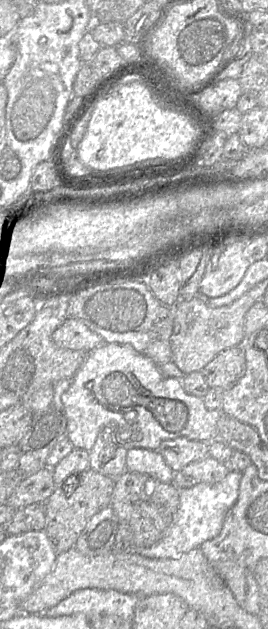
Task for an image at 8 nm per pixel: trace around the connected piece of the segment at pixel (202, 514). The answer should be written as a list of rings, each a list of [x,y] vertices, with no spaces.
[[[230,470],[218,483],[199,483],[190,488],[180,488],[179,507],[166,534],[154,545],[134,551],[147,558],[173,559],[218,536],[227,512],[237,501],[241,478],[242,472]]]

